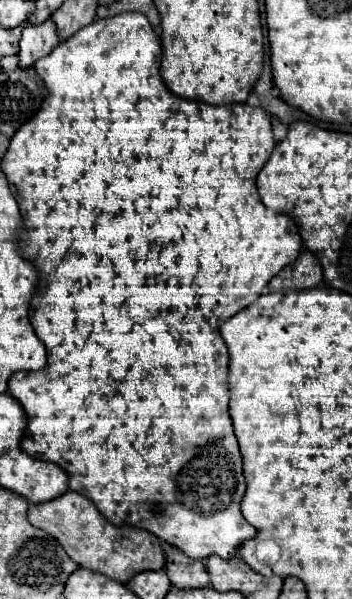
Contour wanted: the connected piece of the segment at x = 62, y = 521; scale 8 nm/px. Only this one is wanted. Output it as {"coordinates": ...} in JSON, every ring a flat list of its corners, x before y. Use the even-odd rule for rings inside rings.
{"coordinates":[[68,490,44,504,32,504,28,510,28,520,32,526,54,536,76,564,102,572,118,582,128,582,134,574,144,570,162,570,166,564,164,550,154,534,130,524,112,524,98,512,92,500,74,490]]}

